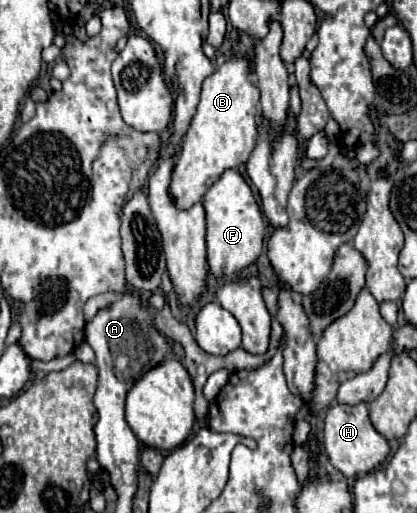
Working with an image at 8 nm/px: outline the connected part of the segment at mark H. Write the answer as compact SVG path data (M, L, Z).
M333 404L327 414L325 414L325 438L323 438L323 448L325 454L329 456L331 464L347 478L355 478L359 474L373 472L383 464L383 460L389 456L391 446L389 442L373 428L367 406L355 404L355 406L343 406L343 404Z

